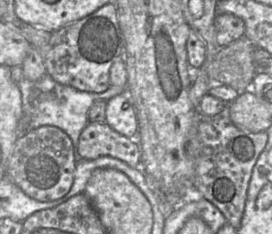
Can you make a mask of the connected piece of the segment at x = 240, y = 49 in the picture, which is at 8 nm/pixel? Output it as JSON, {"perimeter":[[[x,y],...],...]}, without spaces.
{"perimeter":[[[244,37],[219,47],[213,59],[207,59],[206,71],[211,85],[229,86],[238,91],[247,90],[255,76],[254,49]]]}

